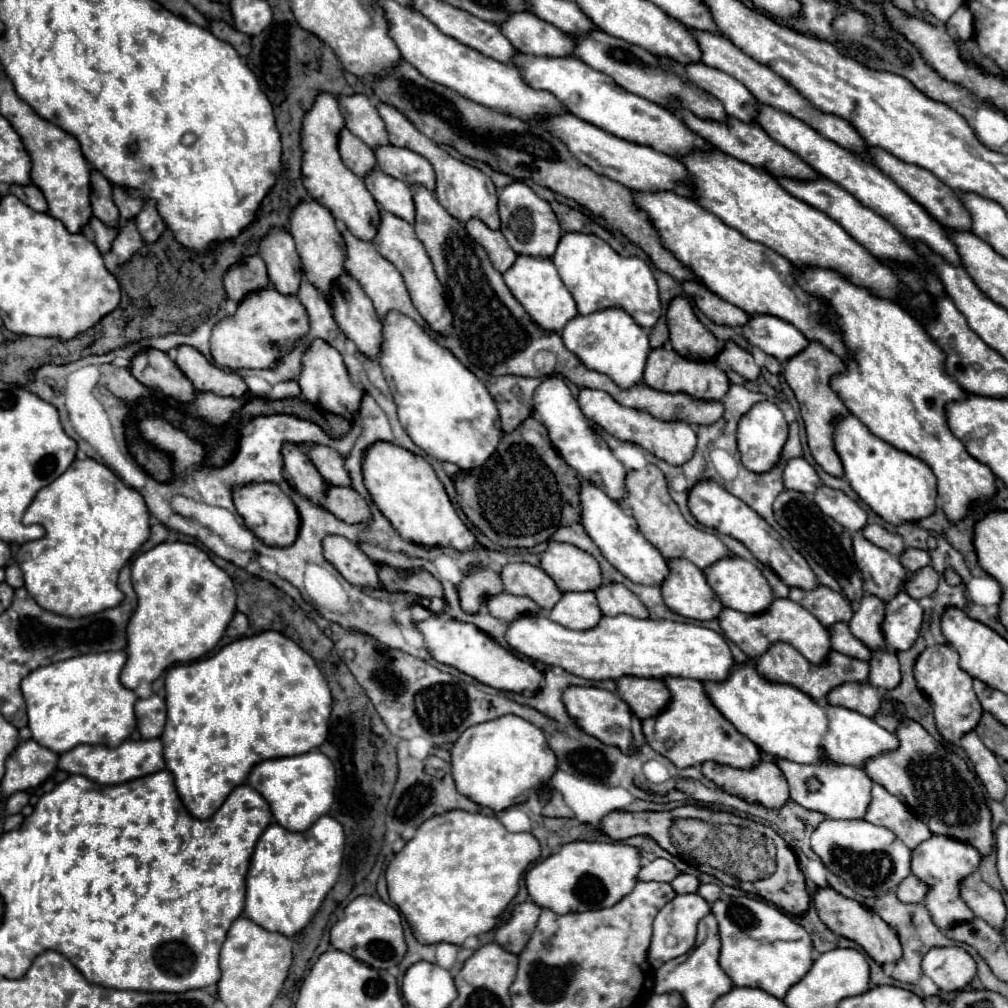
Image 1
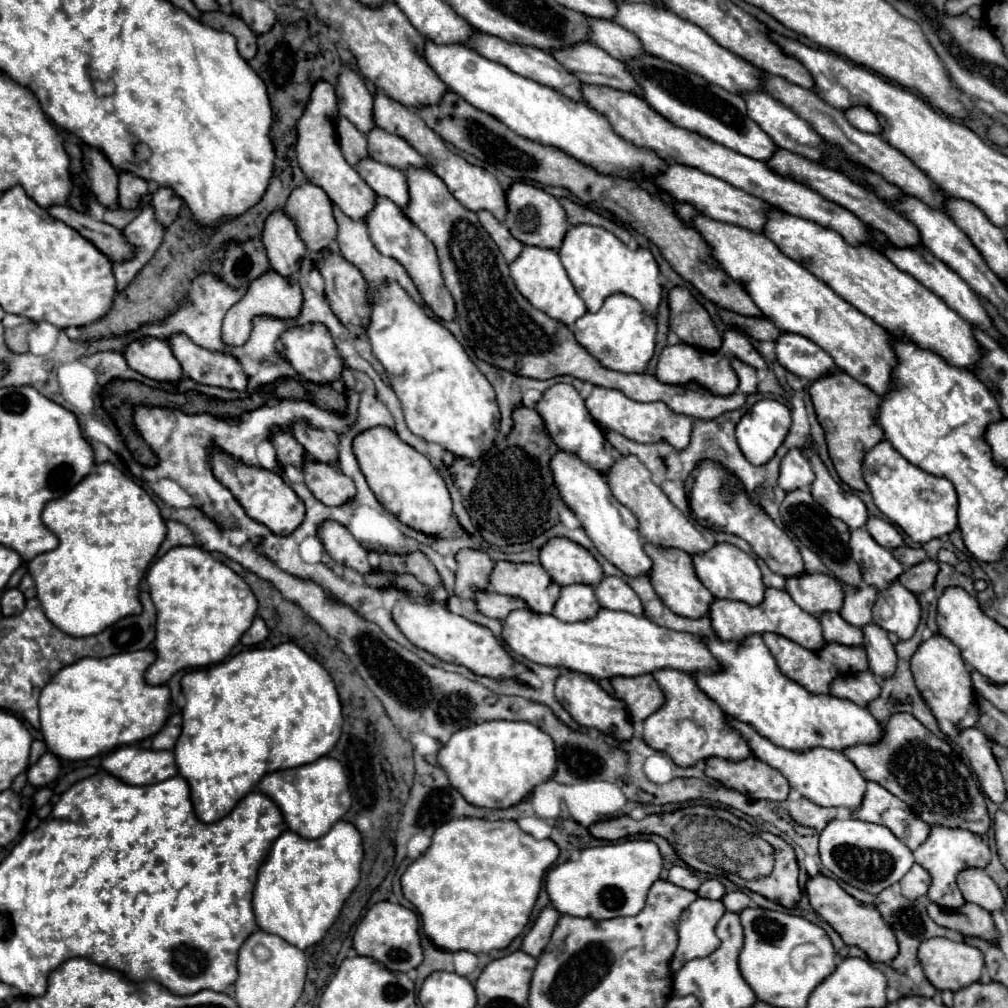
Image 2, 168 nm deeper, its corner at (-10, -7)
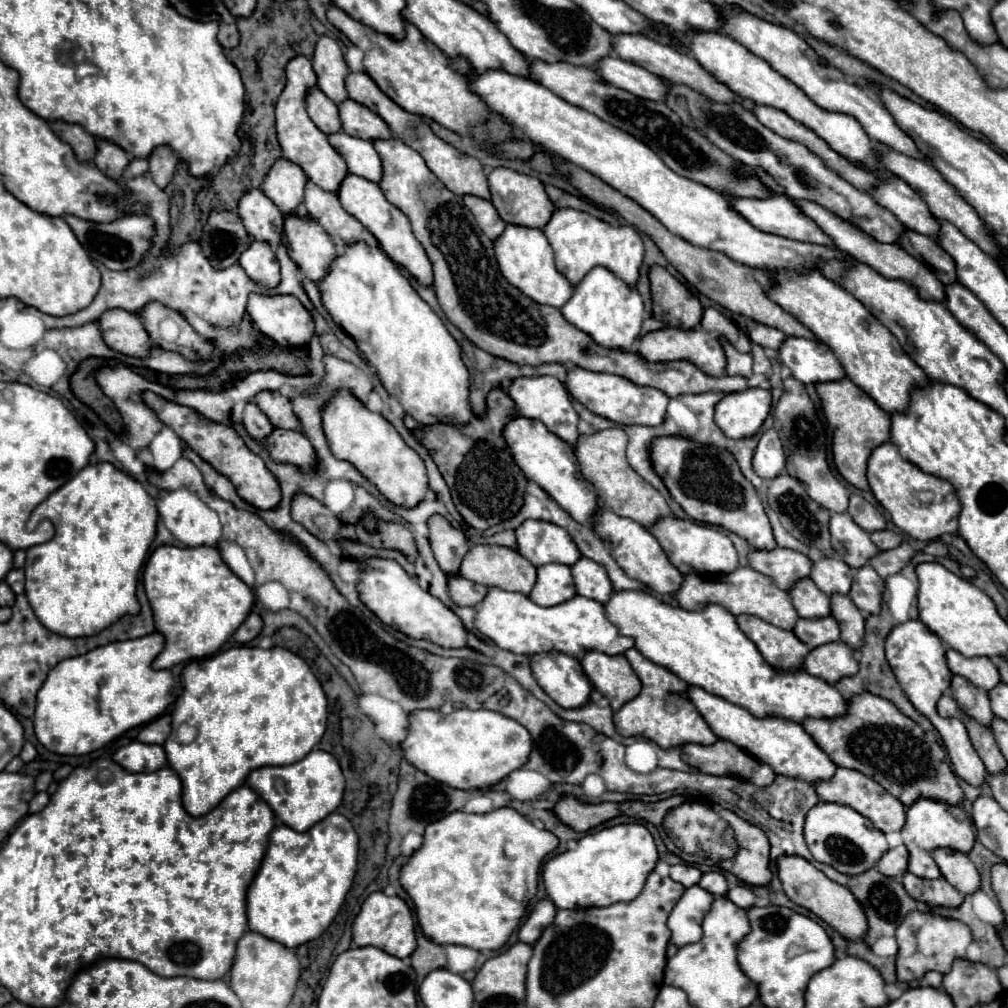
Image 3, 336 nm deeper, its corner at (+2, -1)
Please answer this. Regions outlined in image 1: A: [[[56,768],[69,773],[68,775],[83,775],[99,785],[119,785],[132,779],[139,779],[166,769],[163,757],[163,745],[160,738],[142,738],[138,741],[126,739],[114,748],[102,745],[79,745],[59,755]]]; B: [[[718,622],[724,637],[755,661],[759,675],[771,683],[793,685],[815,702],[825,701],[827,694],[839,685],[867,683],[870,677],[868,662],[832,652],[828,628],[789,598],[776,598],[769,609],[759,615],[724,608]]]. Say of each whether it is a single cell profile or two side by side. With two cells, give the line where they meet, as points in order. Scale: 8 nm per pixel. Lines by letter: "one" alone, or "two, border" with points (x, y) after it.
A: one
B: two, border (831, 651), (826, 661), (817, 665), (810, 662), (790, 644), (778, 641), (754, 660)

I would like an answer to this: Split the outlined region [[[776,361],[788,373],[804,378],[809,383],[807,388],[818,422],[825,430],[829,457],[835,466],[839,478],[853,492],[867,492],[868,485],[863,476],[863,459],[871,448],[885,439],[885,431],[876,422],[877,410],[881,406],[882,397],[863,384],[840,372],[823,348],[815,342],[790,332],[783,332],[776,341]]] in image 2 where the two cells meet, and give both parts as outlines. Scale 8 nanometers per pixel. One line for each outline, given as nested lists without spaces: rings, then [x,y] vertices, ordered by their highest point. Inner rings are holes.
[[[783,332],[776,341],[776,361],[788,373],[813,383],[838,370],[831,355],[815,342],[790,332]]]
[[[839,370],[810,383],[807,388],[818,422],[825,430],[829,457],[839,478],[853,492],[867,492],[868,485],[863,476],[863,459],[871,448],[885,439],[885,431],[876,422],[877,410],[882,397],[863,384]]]

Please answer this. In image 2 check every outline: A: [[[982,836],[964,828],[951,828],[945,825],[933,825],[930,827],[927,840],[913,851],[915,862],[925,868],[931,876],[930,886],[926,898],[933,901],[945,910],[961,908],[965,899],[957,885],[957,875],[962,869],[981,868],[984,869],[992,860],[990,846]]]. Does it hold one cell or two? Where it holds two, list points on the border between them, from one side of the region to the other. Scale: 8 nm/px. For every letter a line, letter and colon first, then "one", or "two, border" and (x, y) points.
A: one

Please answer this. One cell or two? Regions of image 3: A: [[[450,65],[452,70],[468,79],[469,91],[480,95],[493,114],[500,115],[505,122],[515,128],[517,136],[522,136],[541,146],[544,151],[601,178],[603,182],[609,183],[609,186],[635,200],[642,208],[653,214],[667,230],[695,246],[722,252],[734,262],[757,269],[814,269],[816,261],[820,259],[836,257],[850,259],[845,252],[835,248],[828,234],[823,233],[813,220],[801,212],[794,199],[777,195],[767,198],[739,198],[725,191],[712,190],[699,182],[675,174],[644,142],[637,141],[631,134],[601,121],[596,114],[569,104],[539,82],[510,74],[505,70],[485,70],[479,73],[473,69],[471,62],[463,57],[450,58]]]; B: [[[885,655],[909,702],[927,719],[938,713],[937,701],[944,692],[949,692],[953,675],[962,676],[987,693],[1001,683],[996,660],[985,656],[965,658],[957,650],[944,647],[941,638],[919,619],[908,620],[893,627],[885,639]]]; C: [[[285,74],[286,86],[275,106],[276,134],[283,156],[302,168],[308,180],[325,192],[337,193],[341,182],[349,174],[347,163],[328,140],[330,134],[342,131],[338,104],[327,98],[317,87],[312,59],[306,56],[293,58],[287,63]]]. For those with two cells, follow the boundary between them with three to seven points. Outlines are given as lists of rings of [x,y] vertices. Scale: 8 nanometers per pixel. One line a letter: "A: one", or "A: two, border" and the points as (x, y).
A: two, border (720, 191), (732, 209), (762, 231), (804, 242), (818, 243), (826, 246), (834, 245)
B: two, border (947, 648), (945, 650), (946, 663), (948, 669), (954, 674)
C: two, border (315, 85), (306, 94), (306, 113), (327, 136)

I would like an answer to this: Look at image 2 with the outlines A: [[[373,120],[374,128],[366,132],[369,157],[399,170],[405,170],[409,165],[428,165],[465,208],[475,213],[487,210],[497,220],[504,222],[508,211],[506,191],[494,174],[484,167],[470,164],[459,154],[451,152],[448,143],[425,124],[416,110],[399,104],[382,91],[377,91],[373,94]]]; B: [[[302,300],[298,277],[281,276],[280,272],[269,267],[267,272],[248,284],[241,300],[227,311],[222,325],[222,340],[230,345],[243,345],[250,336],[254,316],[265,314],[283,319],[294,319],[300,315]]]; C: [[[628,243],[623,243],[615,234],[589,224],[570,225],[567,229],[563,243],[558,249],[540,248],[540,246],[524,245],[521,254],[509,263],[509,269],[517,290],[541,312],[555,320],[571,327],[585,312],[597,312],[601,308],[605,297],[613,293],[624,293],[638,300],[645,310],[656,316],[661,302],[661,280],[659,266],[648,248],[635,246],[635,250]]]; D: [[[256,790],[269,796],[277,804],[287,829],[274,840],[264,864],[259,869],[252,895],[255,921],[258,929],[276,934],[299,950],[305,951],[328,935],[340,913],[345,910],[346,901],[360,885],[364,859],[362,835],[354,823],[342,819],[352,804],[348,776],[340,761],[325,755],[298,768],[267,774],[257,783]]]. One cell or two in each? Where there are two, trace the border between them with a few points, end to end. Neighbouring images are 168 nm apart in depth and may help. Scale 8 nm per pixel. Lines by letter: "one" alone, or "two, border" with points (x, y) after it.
A: two, border (375, 125), (403, 136), (416, 149), (426, 164)
B: one
C: two, border (557, 249), (558, 258), (566, 275), (587, 310)
D: two, border (342, 819), (314, 839), (287, 829)

